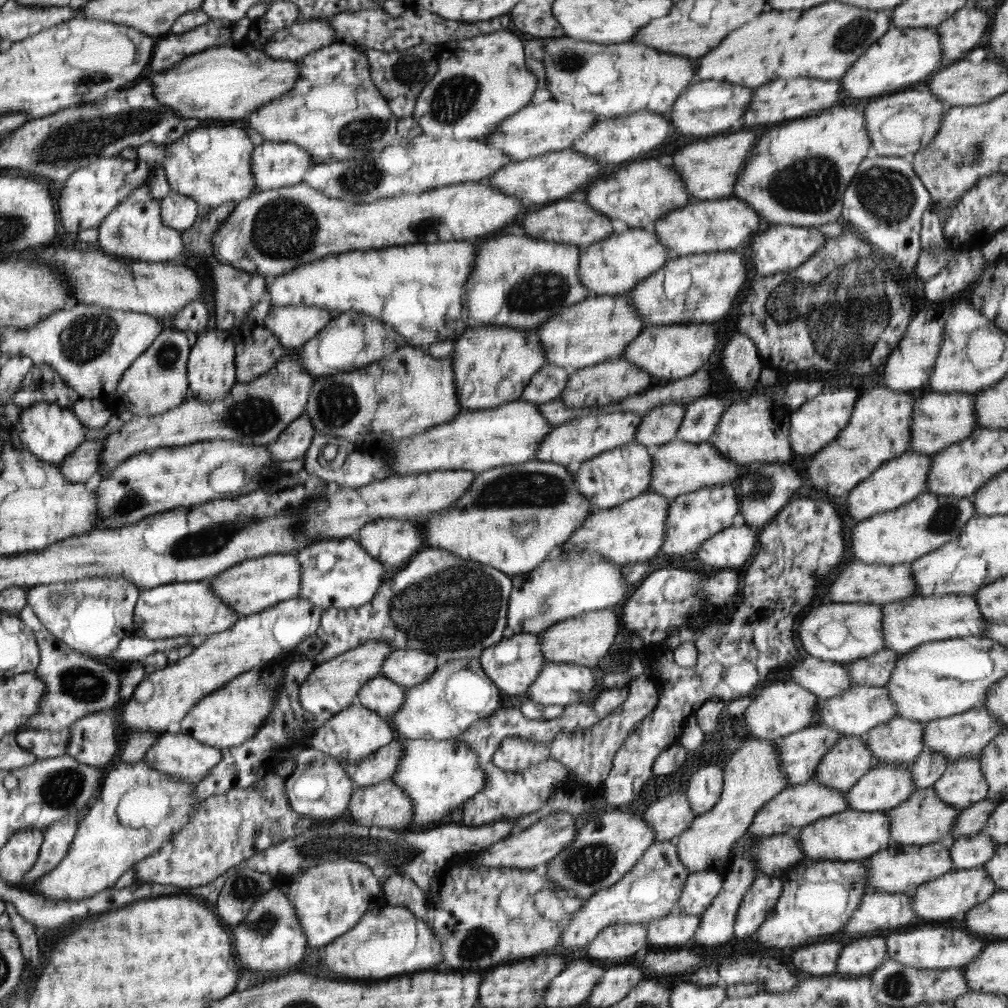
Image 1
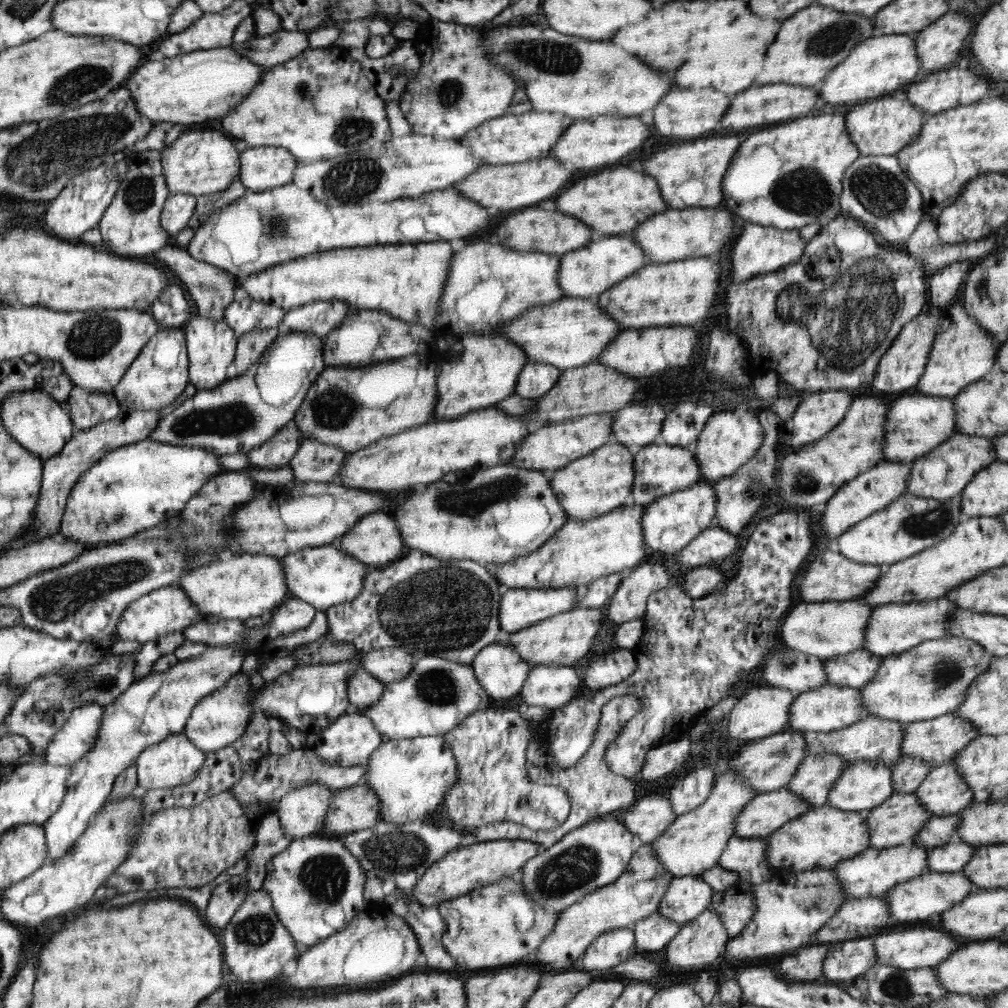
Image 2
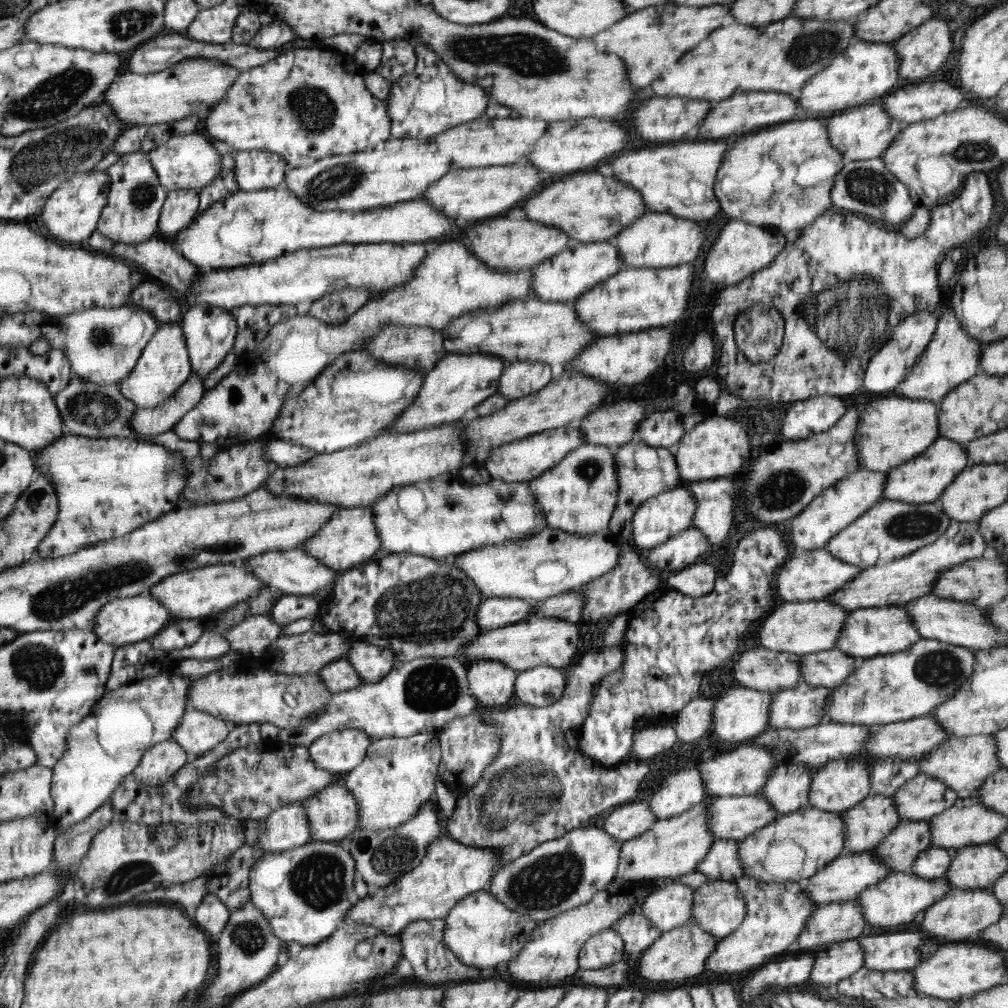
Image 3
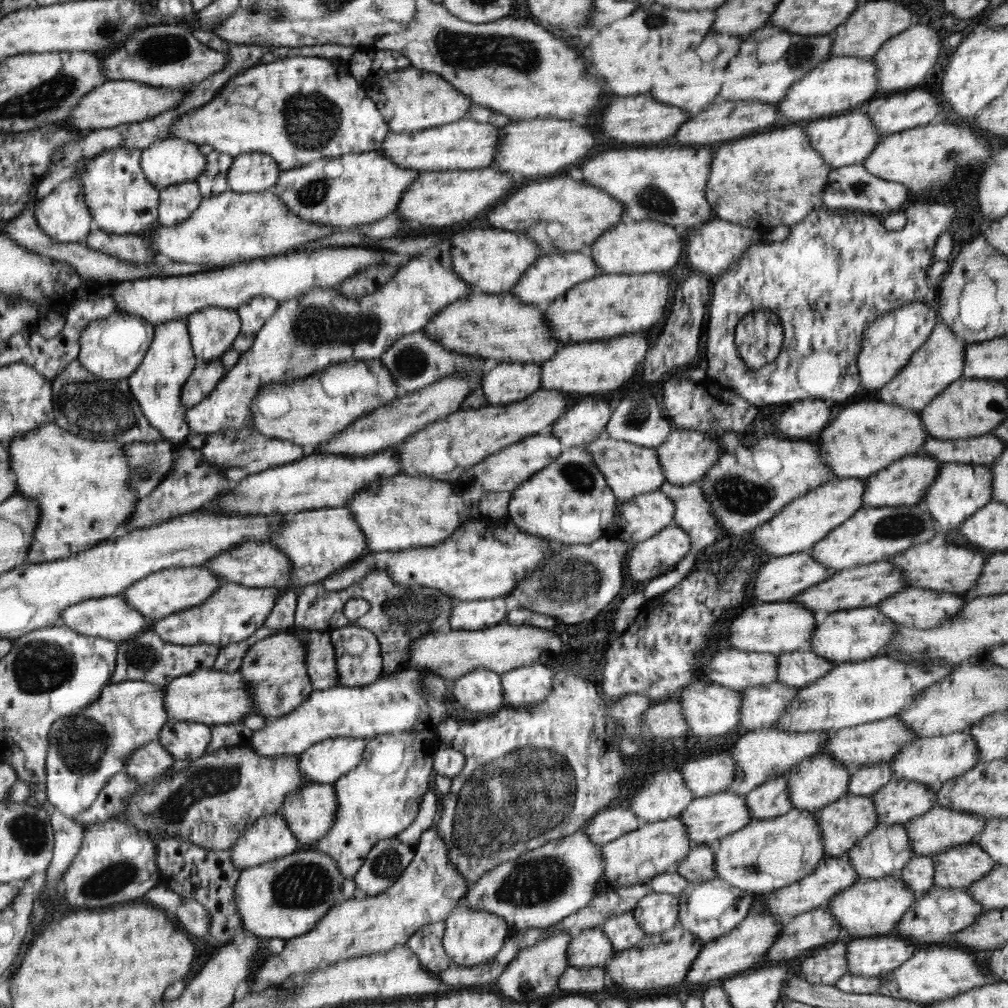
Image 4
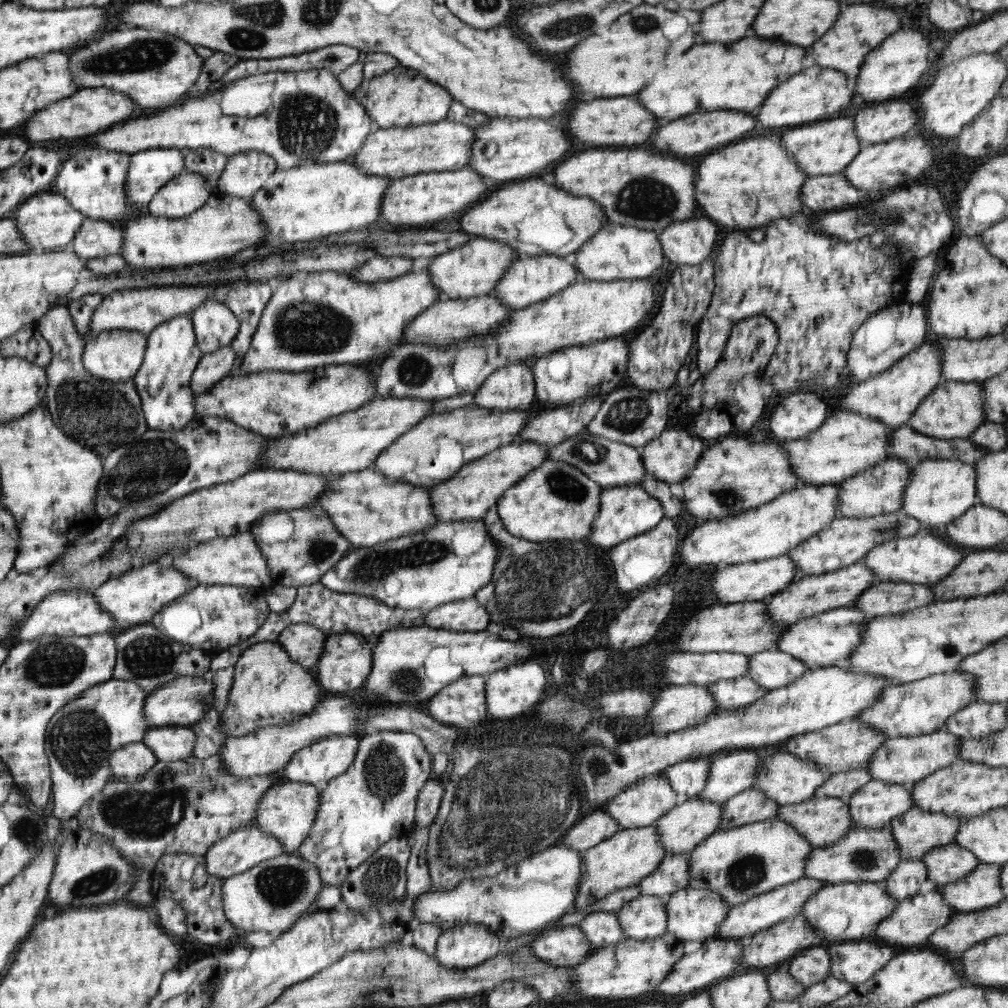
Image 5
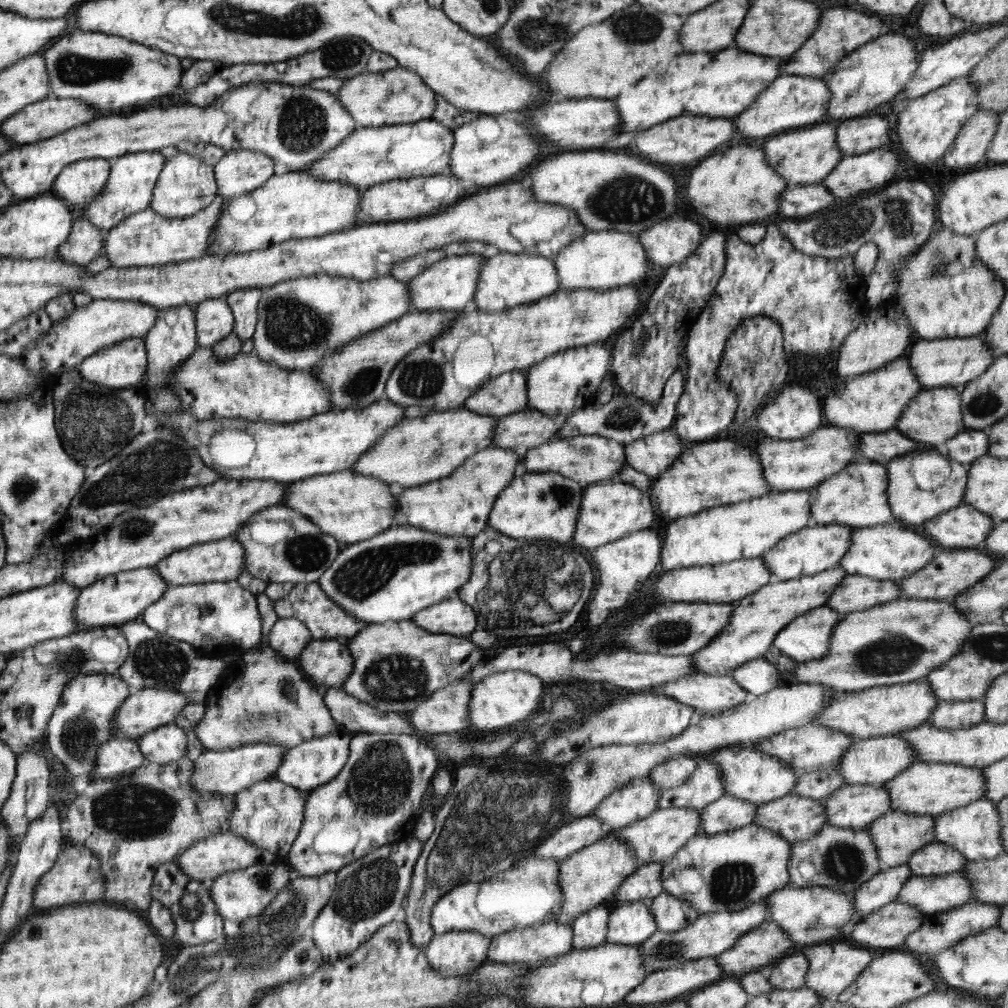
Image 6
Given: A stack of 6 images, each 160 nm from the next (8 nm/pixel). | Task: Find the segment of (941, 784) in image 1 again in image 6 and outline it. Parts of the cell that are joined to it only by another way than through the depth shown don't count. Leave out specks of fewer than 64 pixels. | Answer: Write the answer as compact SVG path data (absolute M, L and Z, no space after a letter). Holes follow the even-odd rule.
M842 784L842 787L834 791L832 795L821 800L821 803L827 814L826 825L857 831L866 830L874 823L874 820L878 820L883 814L891 811L888 792L877 785Z

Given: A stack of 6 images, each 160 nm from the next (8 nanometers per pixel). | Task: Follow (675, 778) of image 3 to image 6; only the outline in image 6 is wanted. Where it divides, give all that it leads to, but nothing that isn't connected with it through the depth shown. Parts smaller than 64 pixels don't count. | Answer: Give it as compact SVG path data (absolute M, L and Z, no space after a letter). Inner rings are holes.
M635 779L622 787L594 809L598 817L609 829L622 829L637 820L642 820L658 809L660 789L650 779Z

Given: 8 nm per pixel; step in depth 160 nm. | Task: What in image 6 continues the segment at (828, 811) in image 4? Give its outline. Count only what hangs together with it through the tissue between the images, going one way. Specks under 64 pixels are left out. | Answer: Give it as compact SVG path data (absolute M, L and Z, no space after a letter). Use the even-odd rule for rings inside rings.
M788 794L757 806L754 823L794 844L810 840L826 826L827 814L821 801Z

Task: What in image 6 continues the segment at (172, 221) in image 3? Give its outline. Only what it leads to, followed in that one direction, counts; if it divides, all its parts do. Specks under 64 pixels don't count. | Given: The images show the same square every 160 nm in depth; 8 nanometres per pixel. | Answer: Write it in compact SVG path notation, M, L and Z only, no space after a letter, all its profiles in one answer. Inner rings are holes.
M179 151L178 155L167 158L165 168L154 187L153 202L150 208L162 216L170 218L184 218L204 211L216 196L216 181L214 170L208 161L194 153Z

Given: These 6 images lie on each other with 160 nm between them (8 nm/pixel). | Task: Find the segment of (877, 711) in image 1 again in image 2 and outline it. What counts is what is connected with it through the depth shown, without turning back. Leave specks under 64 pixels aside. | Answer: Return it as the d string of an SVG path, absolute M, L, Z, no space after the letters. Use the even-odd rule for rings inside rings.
M826 684L808 692L798 693L791 704L788 730L799 733L806 731L832 732L846 728L867 715L860 689Z

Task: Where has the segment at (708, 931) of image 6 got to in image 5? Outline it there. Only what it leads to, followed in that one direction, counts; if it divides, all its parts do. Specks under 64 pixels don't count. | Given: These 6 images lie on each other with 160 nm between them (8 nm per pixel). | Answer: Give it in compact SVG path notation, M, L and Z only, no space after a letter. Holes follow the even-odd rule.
M802 877L770 892L756 896L746 903L730 907L730 911L728 911L728 915L723 920L718 932L715 932L710 937L713 939L736 939L737 941L748 940L748 938L761 930L768 929L787 918L800 915L802 905L825 884L828 884L827 880L819 881L811 877Z

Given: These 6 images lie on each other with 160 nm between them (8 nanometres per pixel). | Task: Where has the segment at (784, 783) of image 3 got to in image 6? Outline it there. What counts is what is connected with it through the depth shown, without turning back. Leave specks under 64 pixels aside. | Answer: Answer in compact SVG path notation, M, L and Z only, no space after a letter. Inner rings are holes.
M722 796L700 811L701 820L696 835L714 835L749 826L754 823L756 808L752 802Z

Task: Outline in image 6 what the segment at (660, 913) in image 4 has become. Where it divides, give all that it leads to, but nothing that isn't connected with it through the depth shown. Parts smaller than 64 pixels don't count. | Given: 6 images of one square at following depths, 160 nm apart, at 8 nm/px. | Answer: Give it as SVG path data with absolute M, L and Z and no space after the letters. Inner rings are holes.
M649 901L626 903L609 912L607 942L619 945L640 945L657 931Z

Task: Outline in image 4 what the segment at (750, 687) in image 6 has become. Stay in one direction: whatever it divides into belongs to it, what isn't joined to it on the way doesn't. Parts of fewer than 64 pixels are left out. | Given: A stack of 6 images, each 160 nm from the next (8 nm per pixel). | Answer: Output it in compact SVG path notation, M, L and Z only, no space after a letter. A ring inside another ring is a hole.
M794 651L778 655L777 681L800 689L826 676L836 665L814 651Z

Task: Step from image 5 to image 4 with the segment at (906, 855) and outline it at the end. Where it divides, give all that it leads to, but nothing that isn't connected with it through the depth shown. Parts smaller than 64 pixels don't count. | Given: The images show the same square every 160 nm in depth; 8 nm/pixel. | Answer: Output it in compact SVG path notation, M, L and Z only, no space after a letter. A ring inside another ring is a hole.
M935 807L918 818L904 824L908 832L908 842L916 855L933 856L944 852L950 847L973 843L982 829L986 827L986 819L978 815L950 810L950 808Z

